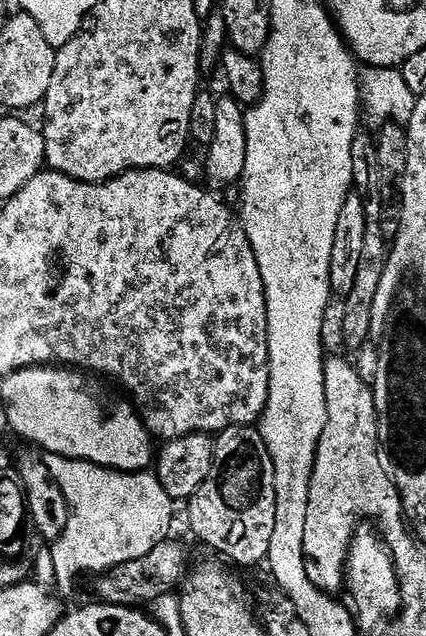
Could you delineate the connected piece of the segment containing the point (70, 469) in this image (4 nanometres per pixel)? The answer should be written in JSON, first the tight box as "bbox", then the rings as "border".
{"bbox":[33,459,173,586],"border":[[[64,459],[59,468],[57,483],[69,505],[70,515],[63,535],[54,541],[52,552],[36,551],[33,576],[42,585],[51,586],[55,576],[71,584],[82,572],[102,574],[110,572],[119,564],[133,562],[133,558],[145,558],[161,541],[168,539],[171,528],[171,507],[173,501],[161,486],[159,477],[150,471],[117,472],[114,468],[102,468],[87,460]]]}

